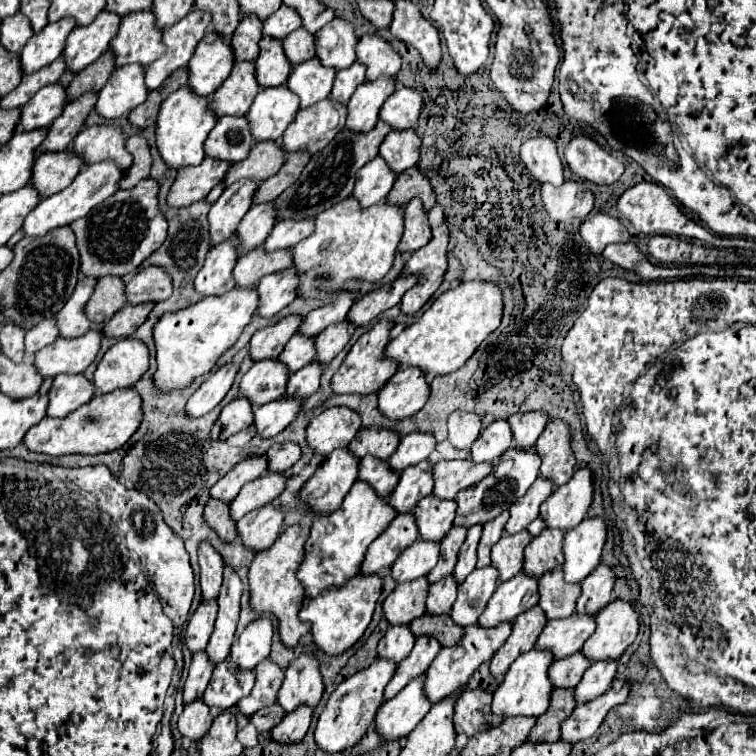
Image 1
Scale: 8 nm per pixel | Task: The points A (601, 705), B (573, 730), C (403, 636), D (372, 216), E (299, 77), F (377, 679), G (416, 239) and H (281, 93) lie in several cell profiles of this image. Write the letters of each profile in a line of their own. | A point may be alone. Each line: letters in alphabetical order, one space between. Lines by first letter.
A B
C
D
E
F
G
H

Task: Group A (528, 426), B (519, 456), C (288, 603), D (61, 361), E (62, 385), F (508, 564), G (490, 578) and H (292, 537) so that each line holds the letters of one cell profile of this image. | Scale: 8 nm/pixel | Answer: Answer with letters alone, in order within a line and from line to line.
A
B
C H
D
E
F
G

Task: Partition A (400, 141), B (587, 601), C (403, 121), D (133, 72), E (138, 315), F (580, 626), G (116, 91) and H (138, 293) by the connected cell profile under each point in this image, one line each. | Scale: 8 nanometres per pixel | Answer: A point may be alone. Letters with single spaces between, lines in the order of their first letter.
A
B
C
D G
E
F
H

